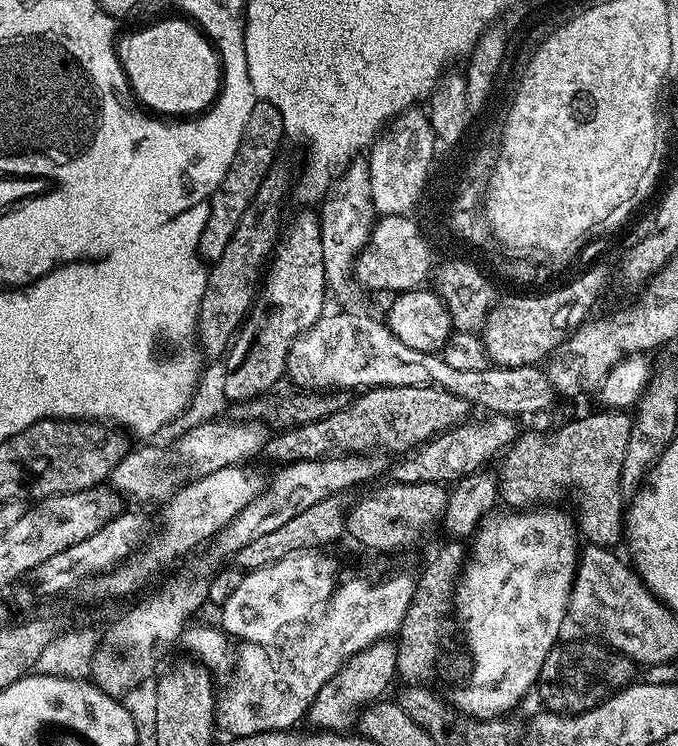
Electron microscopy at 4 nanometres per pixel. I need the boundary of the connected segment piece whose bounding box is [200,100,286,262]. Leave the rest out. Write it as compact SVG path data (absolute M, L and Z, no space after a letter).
M257 100L254 110L250 110L246 130L242 130L242 142L238 142L238 154L234 154L234 162L230 162L230 170L226 170L226 178L222 178L219 189L210 197L212 206L210 218L206 222L206 230L202 230L200 239L200 255L205 261L215 262L218 258L222 258L222 250L226 250L226 246L234 238L234 230L238 230L238 222L242 222L242 214L246 214L250 202L254 202L258 194L258 186L262 186L269 172L273 171L275 164L272 163L275 162L276 155L280 152L280 143L283 140L286 140L286 133L278 106L274 106L268 100Z

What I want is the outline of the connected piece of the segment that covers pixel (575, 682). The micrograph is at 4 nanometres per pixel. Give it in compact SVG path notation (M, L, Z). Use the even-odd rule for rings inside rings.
M592 638L557 642L546 654L538 681L538 693L544 699L543 707L549 712L579 714L597 708L602 701L621 692L633 683L634 665L629 656L623 656Z

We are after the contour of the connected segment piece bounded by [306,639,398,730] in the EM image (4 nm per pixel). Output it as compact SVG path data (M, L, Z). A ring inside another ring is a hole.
M391 639L379 640L364 651L354 654L340 668L338 674L314 698L306 713L307 723L312 723L324 730L348 730L357 723L358 713L365 706L381 699L384 692L397 679L396 671L397 645Z

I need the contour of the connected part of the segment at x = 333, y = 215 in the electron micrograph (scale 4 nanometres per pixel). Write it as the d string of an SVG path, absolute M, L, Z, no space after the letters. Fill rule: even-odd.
M357 158L332 181L332 187L323 197L324 210L320 210L320 237L324 259L324 279L327 287L344 288L352 284L353 268L361 251L367 246L378 213L374 206L374 194L370 194L370 170L367 159Z

